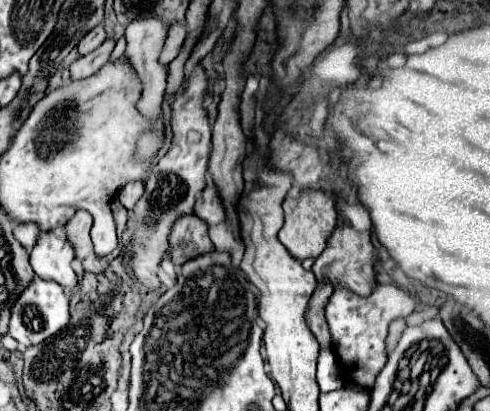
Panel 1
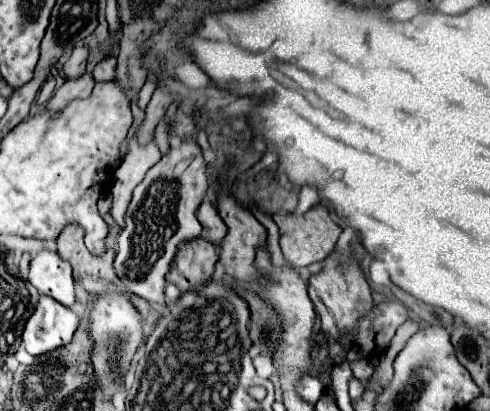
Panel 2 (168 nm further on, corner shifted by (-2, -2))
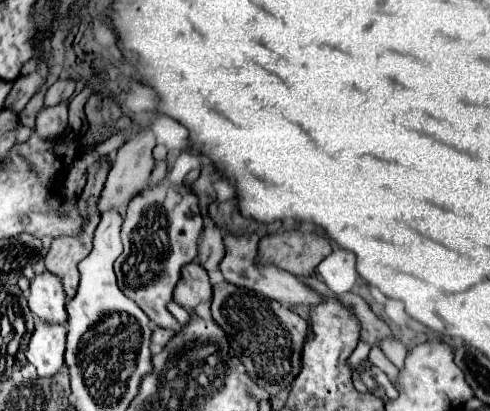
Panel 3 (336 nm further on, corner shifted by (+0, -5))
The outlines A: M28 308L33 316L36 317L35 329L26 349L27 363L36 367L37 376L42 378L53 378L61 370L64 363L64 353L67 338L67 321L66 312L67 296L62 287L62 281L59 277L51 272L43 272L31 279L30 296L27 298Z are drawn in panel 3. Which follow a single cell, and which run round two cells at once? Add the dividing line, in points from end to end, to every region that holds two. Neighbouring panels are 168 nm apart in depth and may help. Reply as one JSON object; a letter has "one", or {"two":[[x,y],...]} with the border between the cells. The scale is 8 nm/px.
{"A":{"two":[[36,320],[44,321],[47,324],[63,323],[66,325]]}}

